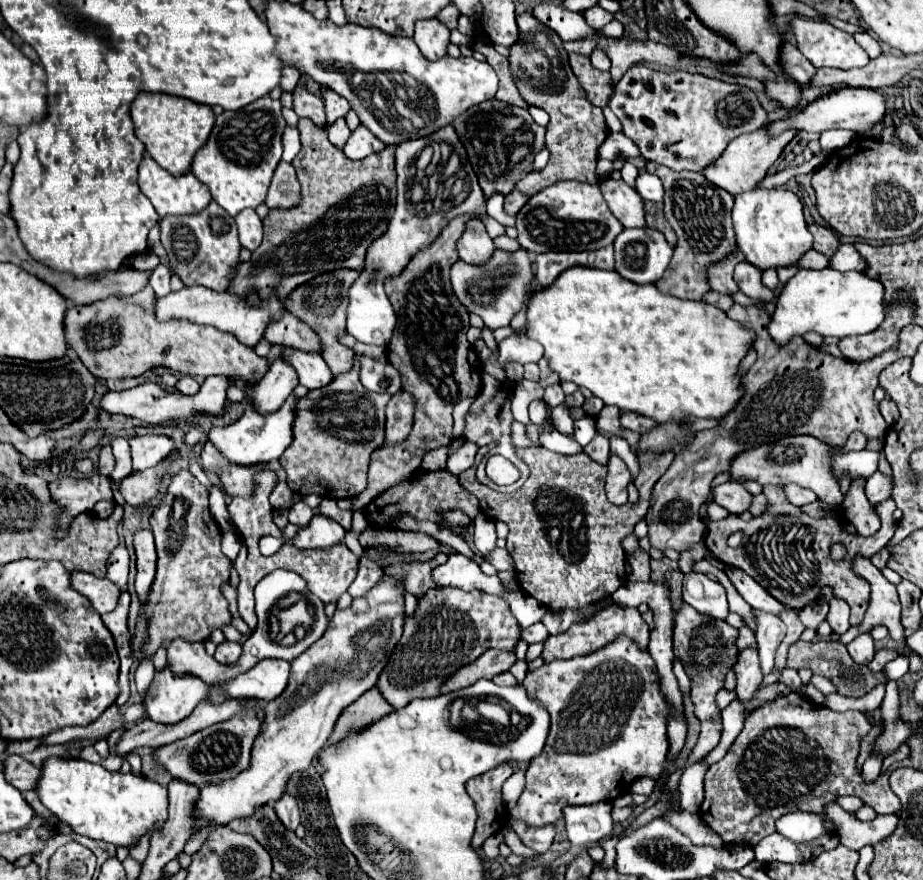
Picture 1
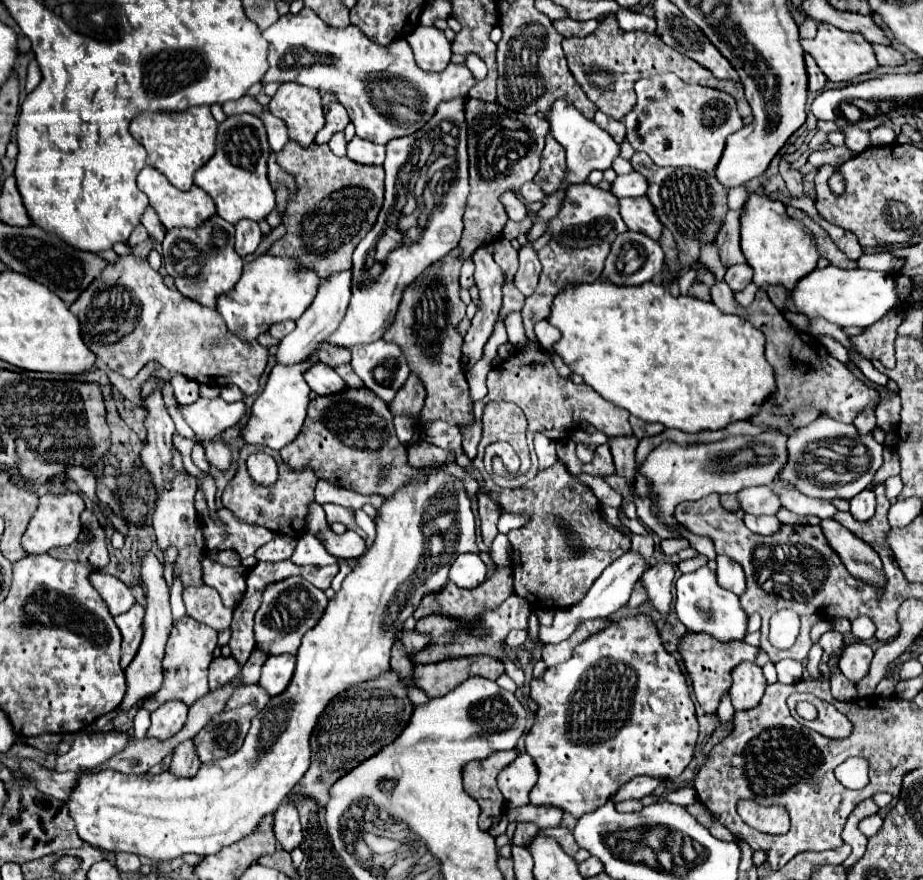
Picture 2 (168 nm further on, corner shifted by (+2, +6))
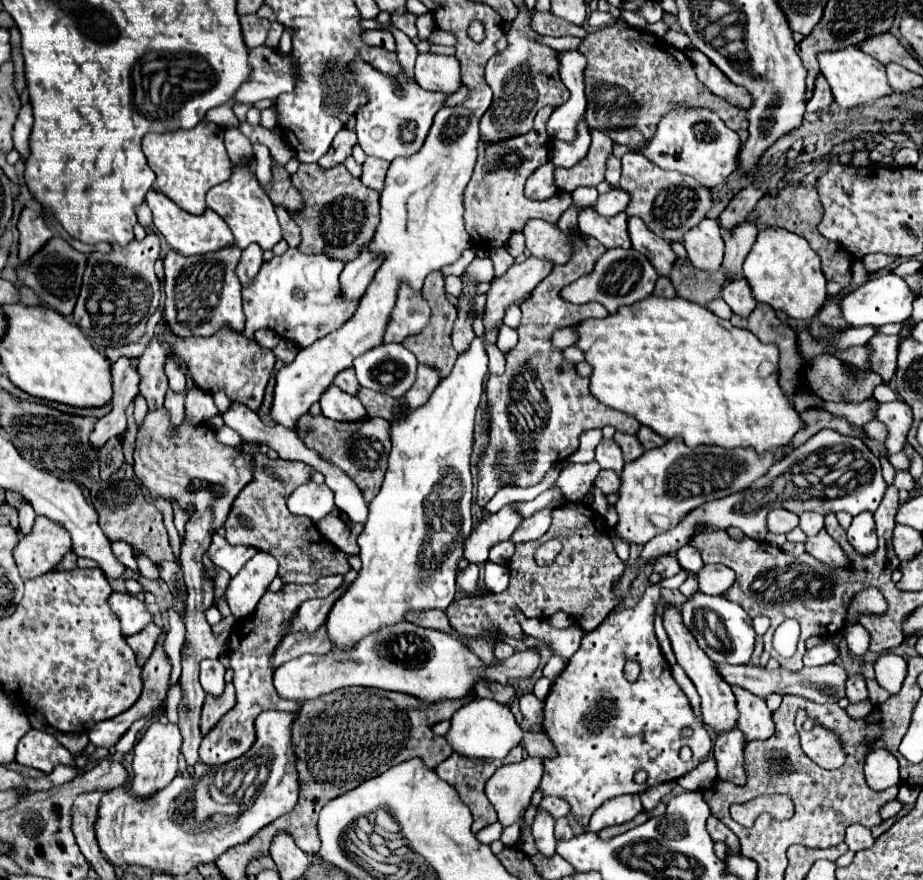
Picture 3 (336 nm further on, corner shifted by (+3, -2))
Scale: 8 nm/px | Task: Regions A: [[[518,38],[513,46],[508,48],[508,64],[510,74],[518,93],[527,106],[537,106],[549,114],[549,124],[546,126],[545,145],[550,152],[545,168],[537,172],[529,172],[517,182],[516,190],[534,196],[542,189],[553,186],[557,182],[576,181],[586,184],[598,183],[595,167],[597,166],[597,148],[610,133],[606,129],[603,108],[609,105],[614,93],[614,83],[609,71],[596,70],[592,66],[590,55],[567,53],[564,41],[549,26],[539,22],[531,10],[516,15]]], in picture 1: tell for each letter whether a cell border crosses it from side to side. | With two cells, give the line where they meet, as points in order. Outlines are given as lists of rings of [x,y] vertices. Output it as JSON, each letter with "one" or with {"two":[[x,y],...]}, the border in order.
{"A":{"two":[[568,53],[569,65],[576,80],[584,89],[586,97],[601,109]]}}

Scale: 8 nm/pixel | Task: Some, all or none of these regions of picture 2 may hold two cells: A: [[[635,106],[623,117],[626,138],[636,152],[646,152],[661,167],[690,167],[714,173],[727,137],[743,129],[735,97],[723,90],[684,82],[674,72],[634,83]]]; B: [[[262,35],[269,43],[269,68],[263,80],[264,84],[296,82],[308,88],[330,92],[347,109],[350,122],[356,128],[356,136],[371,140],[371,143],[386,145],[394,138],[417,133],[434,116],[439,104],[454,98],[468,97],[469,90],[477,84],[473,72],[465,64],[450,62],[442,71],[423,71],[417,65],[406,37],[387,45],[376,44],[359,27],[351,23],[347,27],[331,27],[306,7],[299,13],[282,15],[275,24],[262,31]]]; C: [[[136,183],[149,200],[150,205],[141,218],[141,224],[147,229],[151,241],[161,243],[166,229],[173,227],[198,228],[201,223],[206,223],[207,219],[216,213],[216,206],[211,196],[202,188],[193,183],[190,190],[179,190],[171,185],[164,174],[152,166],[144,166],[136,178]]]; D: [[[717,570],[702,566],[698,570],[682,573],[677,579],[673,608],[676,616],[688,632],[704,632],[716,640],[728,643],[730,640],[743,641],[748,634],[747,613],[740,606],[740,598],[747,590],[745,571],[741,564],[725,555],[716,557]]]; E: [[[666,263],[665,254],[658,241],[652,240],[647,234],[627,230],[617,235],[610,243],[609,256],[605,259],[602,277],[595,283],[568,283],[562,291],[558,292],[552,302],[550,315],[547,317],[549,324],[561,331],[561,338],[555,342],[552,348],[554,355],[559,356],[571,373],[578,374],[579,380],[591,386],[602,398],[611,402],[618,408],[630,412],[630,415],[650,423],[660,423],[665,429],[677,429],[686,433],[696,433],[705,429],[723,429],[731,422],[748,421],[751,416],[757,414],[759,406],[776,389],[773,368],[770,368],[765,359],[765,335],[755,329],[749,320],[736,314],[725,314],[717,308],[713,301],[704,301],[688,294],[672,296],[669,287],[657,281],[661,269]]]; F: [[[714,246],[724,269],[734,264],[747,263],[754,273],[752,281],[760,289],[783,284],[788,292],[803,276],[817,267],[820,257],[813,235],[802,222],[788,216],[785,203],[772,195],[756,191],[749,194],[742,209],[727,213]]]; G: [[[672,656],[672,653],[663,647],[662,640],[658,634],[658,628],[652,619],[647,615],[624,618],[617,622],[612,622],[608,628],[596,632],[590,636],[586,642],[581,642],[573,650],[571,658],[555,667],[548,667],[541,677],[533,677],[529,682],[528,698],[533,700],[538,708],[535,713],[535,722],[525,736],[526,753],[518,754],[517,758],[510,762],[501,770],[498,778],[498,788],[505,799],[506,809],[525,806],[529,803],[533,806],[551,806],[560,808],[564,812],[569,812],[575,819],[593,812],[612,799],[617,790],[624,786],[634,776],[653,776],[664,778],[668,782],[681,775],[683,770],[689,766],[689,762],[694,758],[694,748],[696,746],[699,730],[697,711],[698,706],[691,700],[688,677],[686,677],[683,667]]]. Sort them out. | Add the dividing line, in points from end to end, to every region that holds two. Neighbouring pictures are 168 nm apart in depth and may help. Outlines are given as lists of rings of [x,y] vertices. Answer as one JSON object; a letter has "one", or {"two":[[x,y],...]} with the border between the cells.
{"A":"one","B":"one","C":{"two":[[149,205],[154,209],[156,216],[166,228]]},"D":{"two":[[716,571],[716,581],[737,596]]},"E":{"two":[[602,277],[605,276],[618,285],[636,285],[649,280],[656,280]]},"F":{"two":[[742,209],[739,216],[739,247],[746,262]]},"G":{"two":[[525,753],[534,762],[537,771],[537,779],[528,792],[529,802]]}}

